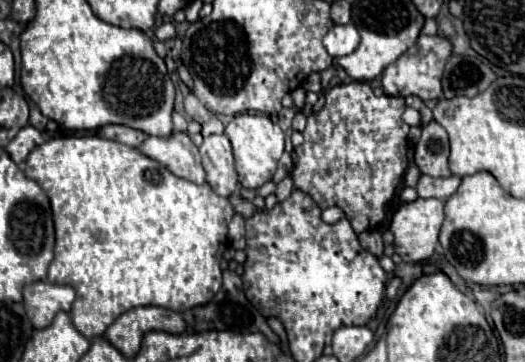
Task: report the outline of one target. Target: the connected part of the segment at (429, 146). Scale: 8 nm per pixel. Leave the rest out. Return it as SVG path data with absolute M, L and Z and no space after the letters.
M430 120L422 128L422 136L414 150L414 166L428 176L450 176L448 170L448 134L436 122Z

